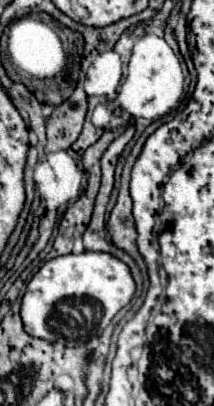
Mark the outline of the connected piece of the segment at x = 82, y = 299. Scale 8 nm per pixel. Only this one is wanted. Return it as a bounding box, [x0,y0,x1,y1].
[21,252,135,346]

